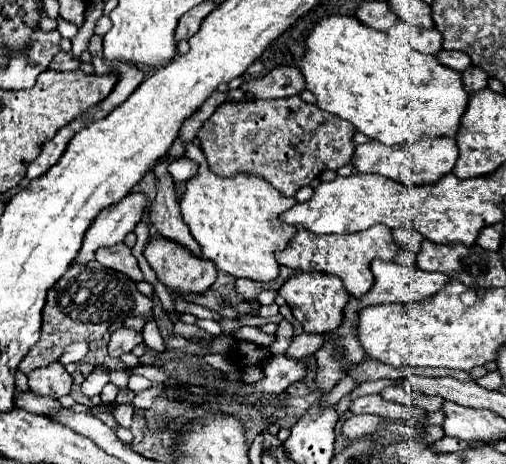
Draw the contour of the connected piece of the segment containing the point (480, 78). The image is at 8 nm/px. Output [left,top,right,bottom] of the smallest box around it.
[462,67,488,93]

